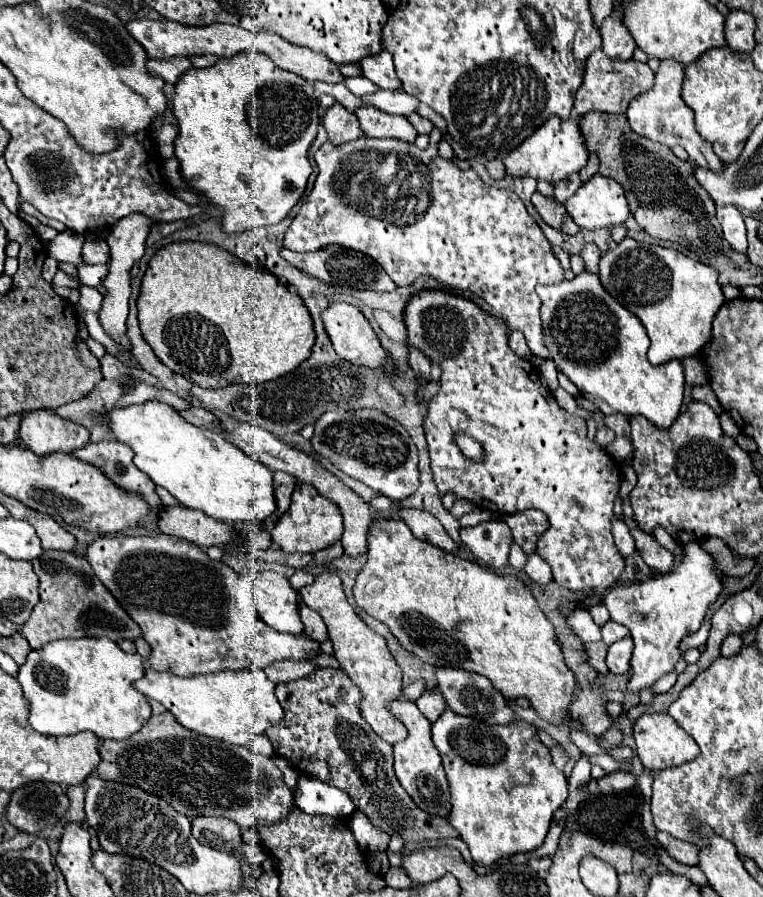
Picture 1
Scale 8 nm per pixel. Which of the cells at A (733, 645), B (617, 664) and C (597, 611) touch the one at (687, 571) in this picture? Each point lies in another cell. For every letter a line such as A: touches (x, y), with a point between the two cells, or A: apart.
A: apart
B: touches (632, 650)
C: touches (607, 608)

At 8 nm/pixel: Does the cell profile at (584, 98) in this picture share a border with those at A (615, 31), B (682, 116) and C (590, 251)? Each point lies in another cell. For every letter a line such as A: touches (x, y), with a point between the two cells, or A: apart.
A: touches (614, 58)
B: touches (642, 92)
C: apart

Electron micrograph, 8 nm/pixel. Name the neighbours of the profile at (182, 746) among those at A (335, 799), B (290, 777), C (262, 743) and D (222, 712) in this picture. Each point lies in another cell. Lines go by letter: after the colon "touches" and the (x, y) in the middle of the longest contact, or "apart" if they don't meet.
A: touches (294, 798)
B: touches (281, 774)
C: touches (257, 752)
D: touches (202, 734)

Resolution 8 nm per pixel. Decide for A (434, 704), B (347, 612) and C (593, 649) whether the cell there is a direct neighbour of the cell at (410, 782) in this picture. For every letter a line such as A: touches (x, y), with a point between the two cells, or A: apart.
A: touches (422, 713)
B: touches (398, 719)
C: apart

